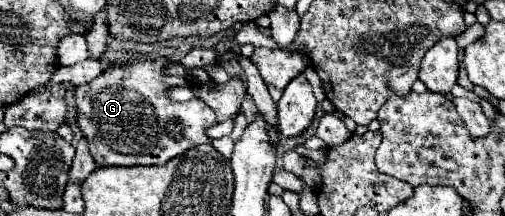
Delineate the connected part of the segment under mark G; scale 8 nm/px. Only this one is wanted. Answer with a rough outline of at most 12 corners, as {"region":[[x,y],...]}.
{"region":[[174,61],[108,63],[74,89],[106,165],[164,165],[212,143],[202,99],[172,103]]}

